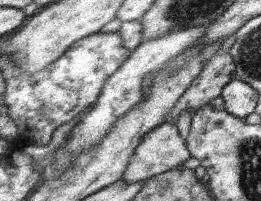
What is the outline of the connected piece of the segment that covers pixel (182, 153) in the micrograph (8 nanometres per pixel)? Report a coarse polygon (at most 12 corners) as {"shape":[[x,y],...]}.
{"shape":[[176,123],[142,138],[120,180],[154,178],[192,159]]}

